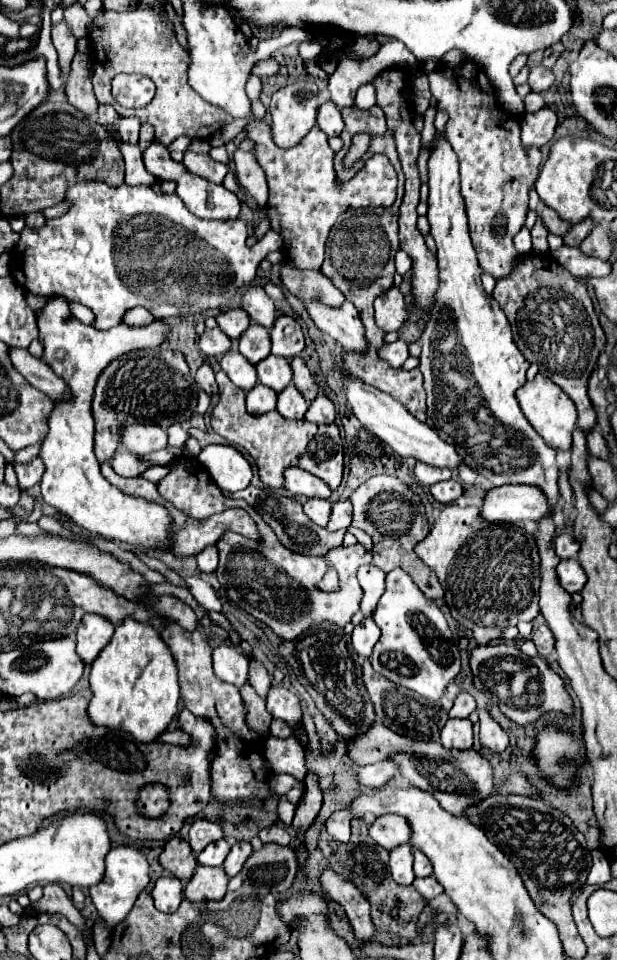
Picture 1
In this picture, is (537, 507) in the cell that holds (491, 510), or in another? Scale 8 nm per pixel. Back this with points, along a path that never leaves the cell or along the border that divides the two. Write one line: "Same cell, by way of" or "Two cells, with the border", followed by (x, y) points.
Same cell, by way of (518, 501)

